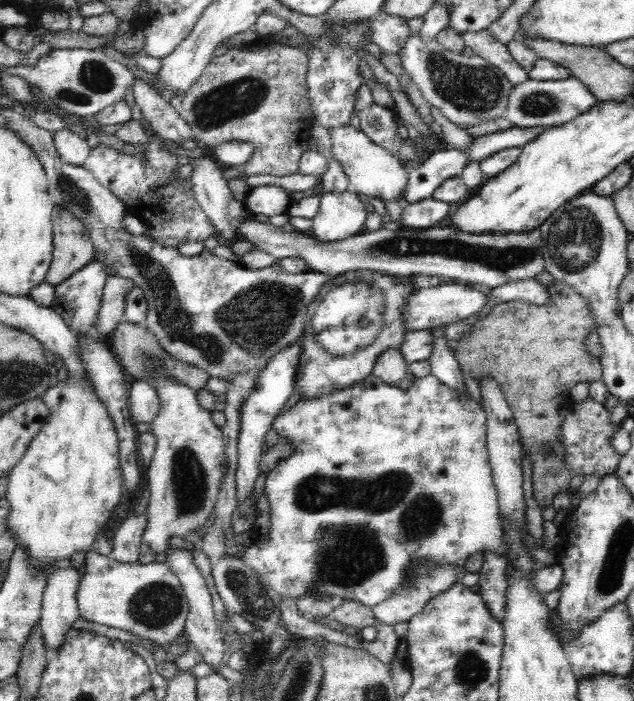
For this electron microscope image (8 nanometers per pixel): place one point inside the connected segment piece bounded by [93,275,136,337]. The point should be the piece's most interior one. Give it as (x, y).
(112, 309)

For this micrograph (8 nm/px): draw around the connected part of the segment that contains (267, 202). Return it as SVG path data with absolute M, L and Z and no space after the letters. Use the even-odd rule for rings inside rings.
M272 184L252 187L244 199L245 207L252 216L287 214L292 203L288 194L286 189Z

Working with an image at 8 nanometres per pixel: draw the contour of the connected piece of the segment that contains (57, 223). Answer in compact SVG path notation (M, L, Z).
M56 205L52 213L53 260L46 274L46 283L58 285L78 269L93 261L94 242L84 223L64 207Z

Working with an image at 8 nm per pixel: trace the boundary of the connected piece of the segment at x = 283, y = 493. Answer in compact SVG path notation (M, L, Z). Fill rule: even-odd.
M429 375L426 377L416 377L416 382L412 382L412 386L408 390L400 390L400 387L394 387L385 384L382 380L379 380L376 376L368 376L360 384L353 385L350 388L331 390L327 394L321 397L312 399L299 400L295 405L288 408L282 415L277 415L272 422L274 430L277 430L280 438L288 439L288 442L293 446L292 454L286 460L280 460L280 462L271 470L268 471L267 481L264 484L264 496L268 496L268 508L270 508L270 532L266 538L262 538L260 534L260 540L256 546L252 548L244 548L242 558L244 564L248 565L254 572L257 572L260 576L264 577L264 580L268 581L268 584L282 596L288 596L292 600L296 600L298 596L312 595L314 599L323 599L331 596L332 601L344 601L344 600L356 600L364 604L364 606L372 607L388 600L393 593L401 587L401 582L405 578L405 572L413 562L426 561L432 565L458 565L459 576L462 577L466 573L466 561L474 554L478 552L491 552L494 555L500 555L508 558L508 551L504 544L503 536L501 535L501 521L499 520L499 498L497 495L497 488L493 481L493 474L491 471L491 464L489 463L489 452L487 451L487 416L484 409L470 397L469 394L463 392L463 390L452 389L451 386L441 384L434 376Z

